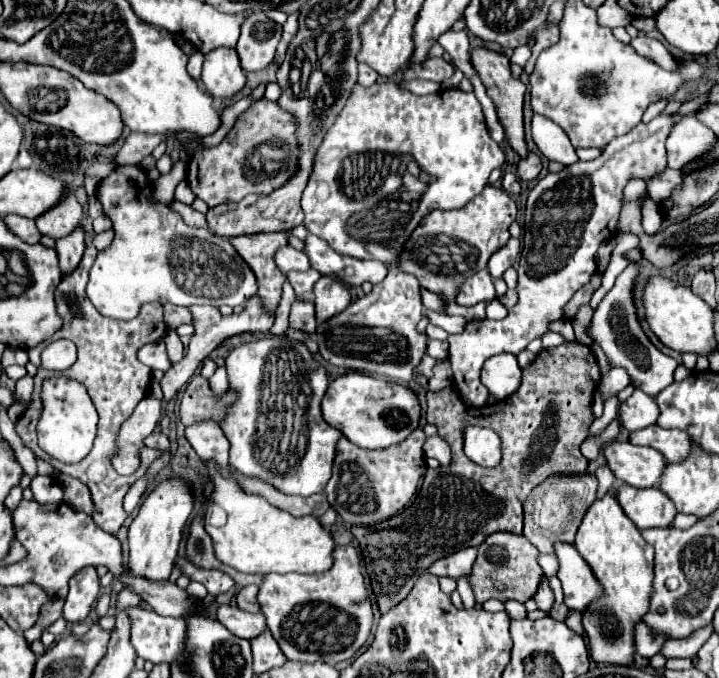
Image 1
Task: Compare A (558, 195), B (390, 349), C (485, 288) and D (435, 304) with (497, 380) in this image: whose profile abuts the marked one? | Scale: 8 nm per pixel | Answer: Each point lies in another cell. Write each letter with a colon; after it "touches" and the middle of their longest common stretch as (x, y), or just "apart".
A: touches (482, 366)
B: apart
C: apart
D: apart

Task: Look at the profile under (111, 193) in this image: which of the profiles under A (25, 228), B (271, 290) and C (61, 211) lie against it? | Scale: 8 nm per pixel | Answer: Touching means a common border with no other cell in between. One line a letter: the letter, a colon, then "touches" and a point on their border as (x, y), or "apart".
A: apart
B: touches (246, 263)
C: apart

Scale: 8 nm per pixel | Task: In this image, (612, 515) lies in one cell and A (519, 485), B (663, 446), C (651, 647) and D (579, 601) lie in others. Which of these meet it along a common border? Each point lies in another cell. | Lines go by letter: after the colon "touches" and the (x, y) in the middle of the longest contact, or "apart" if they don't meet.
A: apart
B: apart
C: touches (634, 635)
D: touches (592, 573)

